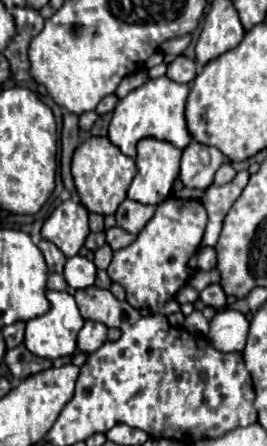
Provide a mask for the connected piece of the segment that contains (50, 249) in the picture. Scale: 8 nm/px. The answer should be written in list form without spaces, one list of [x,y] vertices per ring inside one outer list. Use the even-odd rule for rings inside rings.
[[[40,239],[38,249],[42,251],[42,255],[44,255],[46,263],[48,263],[50,273],[62,273],[64,263],[66,263],[66,257],[62,255],[62,251],[60,251],[54,243],[50,243],[50,241],[46,241],[46,239]]]

